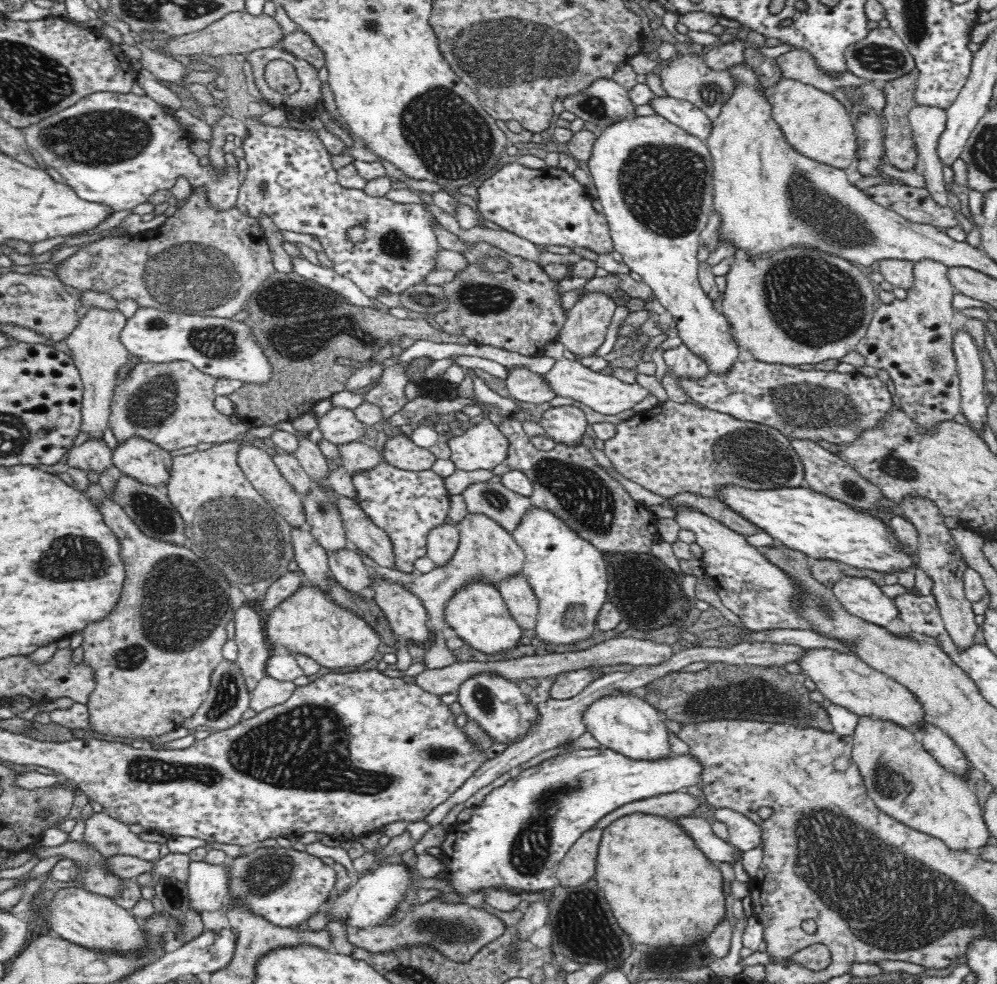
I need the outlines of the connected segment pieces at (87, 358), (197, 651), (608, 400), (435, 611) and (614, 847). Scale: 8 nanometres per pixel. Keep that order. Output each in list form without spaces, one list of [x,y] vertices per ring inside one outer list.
[[[91,306],[82,317],[78,318],[76,328],[73,328],[64,340],[65,346],[73,354],[73,361],[83,382],[81,430],[89,432],[90,438],[103,438],[102,432],[109,423],[110,404],[118,383],[116,374],[118,368],[128,362],[128,349],[118,339],[126,322],[127,318],[117,308]]]
[[[105,497],[96,506],[105,524],[118,537],[127,571],[121,597],[106,620],[86,626],[81,633],[82,663],[90,665],[95,684],[87,704],[93,724],[91,728],[100,734],[124,738],[160,736],[180,727],[206,700],[212,673],[223,661],[224,644],[229,640],[227,626],[235,612],[230,599],[231,585],[208,562],[197,556],[190,545],[142,533],[114,500]]]
[[[554,340],[546,344],[543,354],[556,359],[551,370],[545,374],[547,383],[554,389],[557,396],[568,396],[578,402],[584,402],[592,410],[600,414],[620,414],[624,410],[630,410],[634,405],[642,402],[642,399],[652,395],[648,389],[636,382],[624,382],[612,375],[601,374],[590,370],[580,363],[580,360],[572,361],[564,358],[565,347]]]
[[[468,512],[461,522],[456,523],[456,526],[459,531],[459,542],[458,549],[454,552],[452,559],[446,565],[434,568],[428,573],[421,573],[420,576],[379,566],[368,556],[361,554],[364,565],[371,574],[375,574],[376,578],[379,576],[397,582],[420,597],[426,609],[427,627],[433,635],[429,650],[426,651],[423,658],[425,669],[443,668],[454,663],[454,655],[446,646],[446,638],[441,633],[442,624],[444,624],[442,614],[445,614],[444,608],[450,597],[462,588],[466,582],[470,582],[470,578],[486,578],[483,580],[484,582],[489,582],[497,587],[498,582],[504,580],[504,578],[521,572],[525,562],[523,549],[518,547],[516,539],[492,518],[482,513]]]
[[[632,812],[603,828],[598,844],[594,879],[620,928],[632,941],[649,947],[705,940],[726,914],[721,870],[674,822],[659,814]]]

